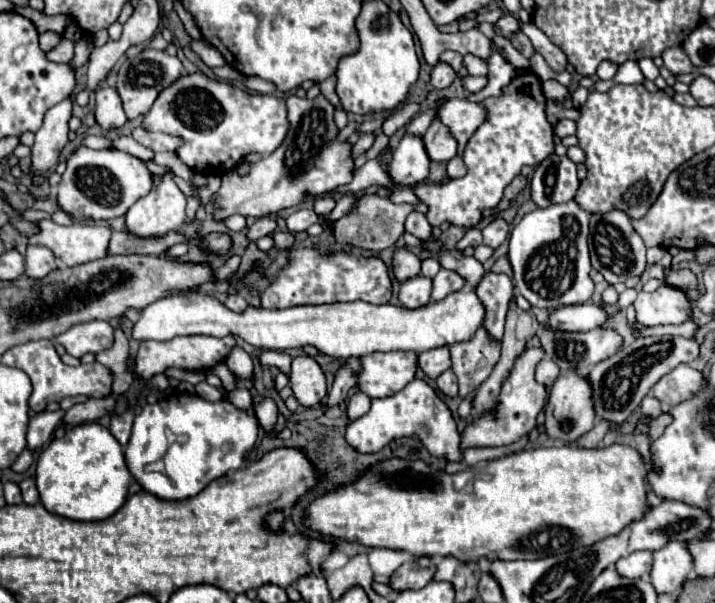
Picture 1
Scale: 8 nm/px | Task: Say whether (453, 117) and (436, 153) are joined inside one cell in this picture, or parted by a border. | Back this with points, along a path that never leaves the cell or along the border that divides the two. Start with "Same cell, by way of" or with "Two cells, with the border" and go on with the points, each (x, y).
Two cells, with the border (437, 118), (440, 118), (440, 121), (449, 127), (452, 135), (458, 140), (461, 149)

